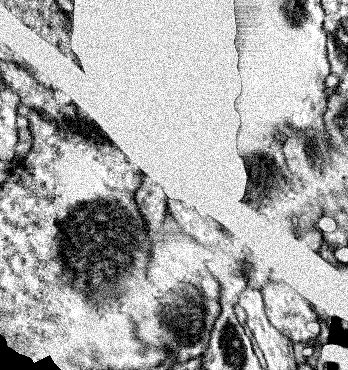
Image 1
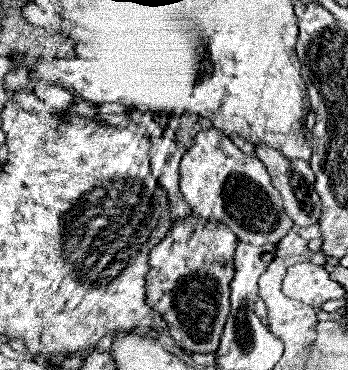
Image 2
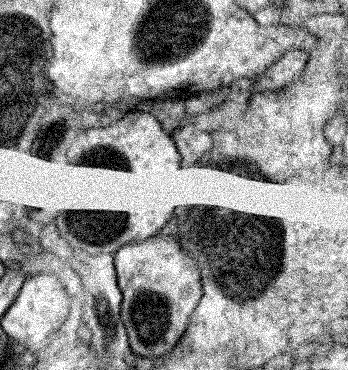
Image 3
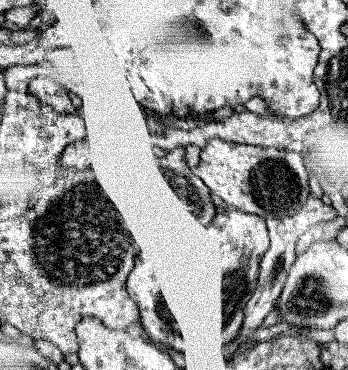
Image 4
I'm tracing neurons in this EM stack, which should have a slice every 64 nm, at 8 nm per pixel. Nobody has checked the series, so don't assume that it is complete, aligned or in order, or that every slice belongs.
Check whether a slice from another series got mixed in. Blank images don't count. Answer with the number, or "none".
none

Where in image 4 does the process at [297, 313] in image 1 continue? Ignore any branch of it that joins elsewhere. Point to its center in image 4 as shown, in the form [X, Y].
[324, 284]

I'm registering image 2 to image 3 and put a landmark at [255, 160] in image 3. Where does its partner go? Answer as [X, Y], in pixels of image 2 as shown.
[95, 174]

